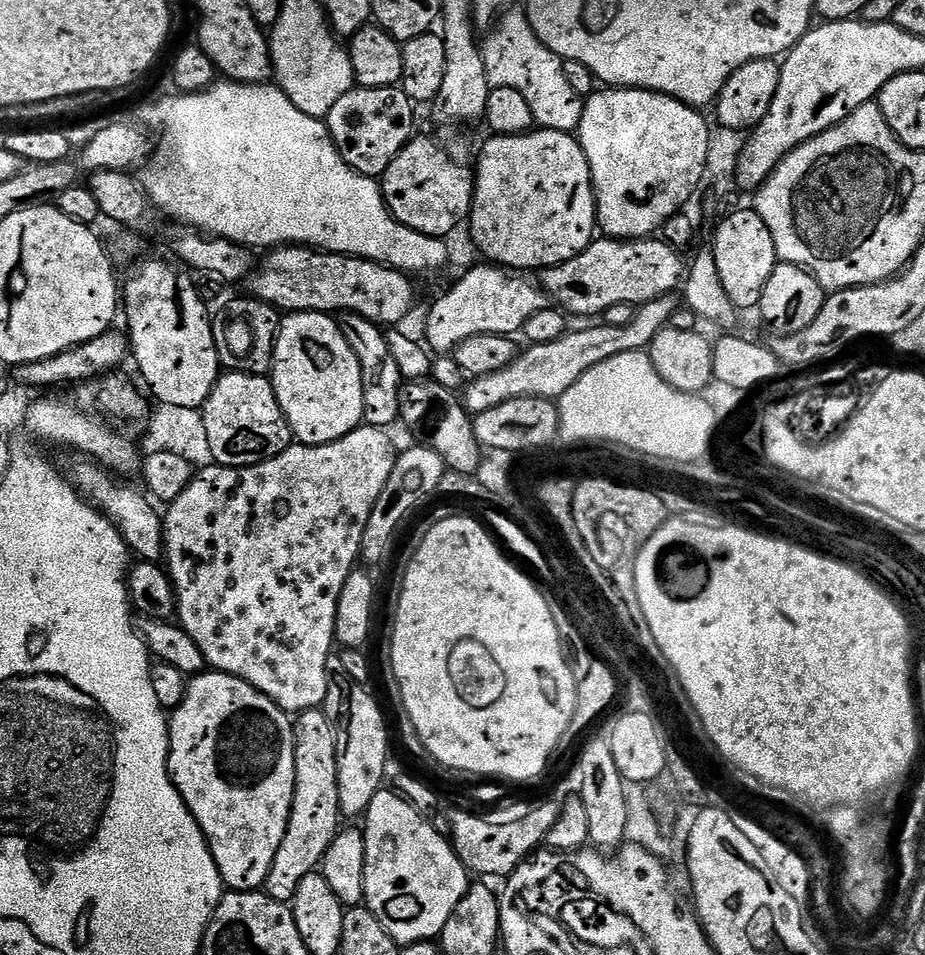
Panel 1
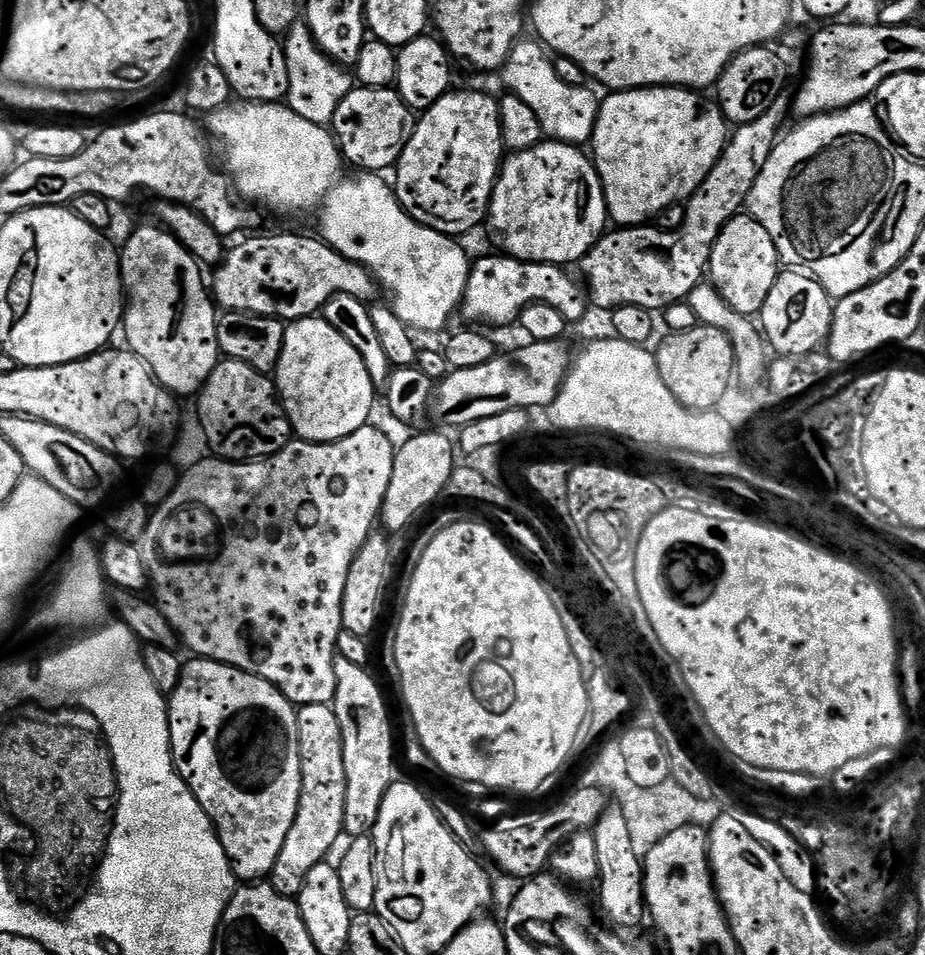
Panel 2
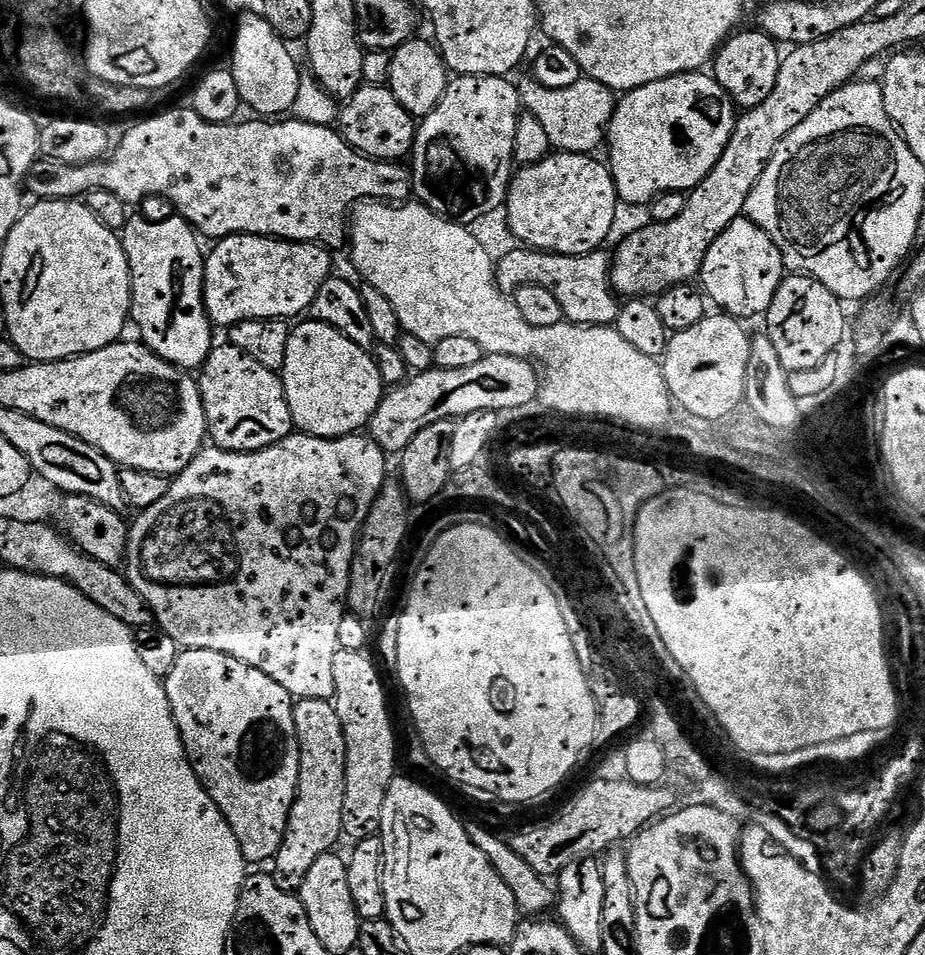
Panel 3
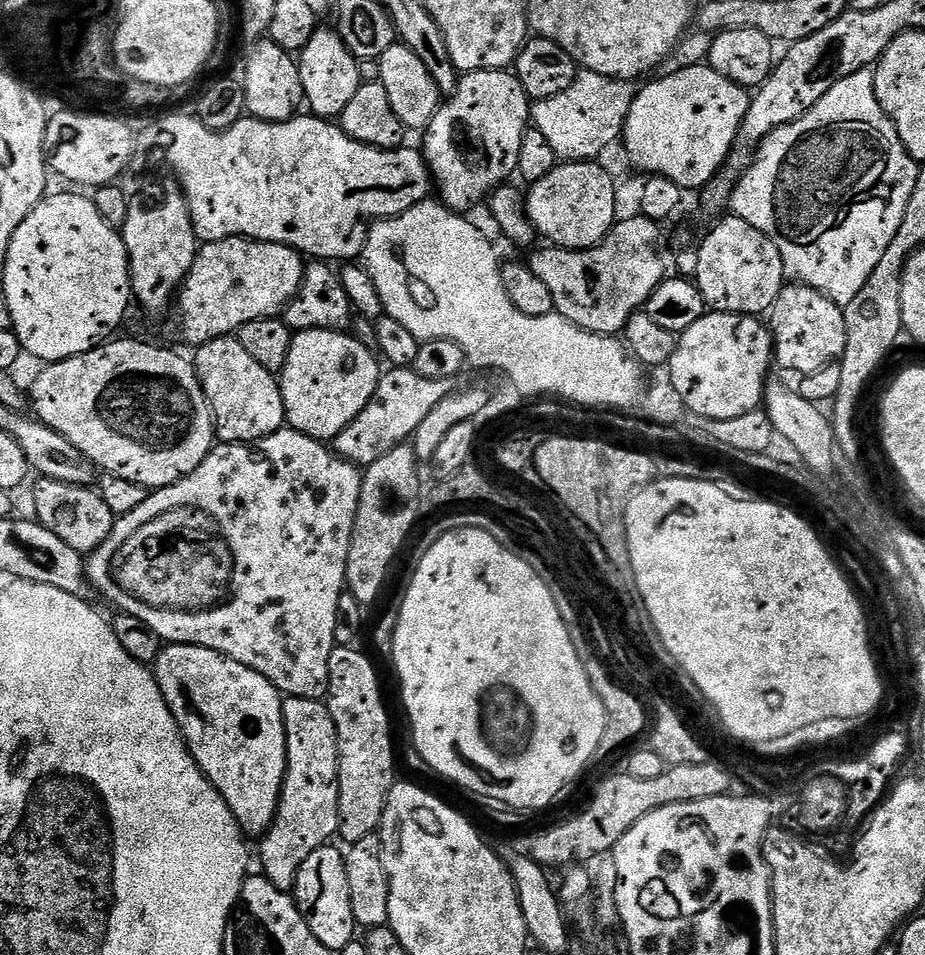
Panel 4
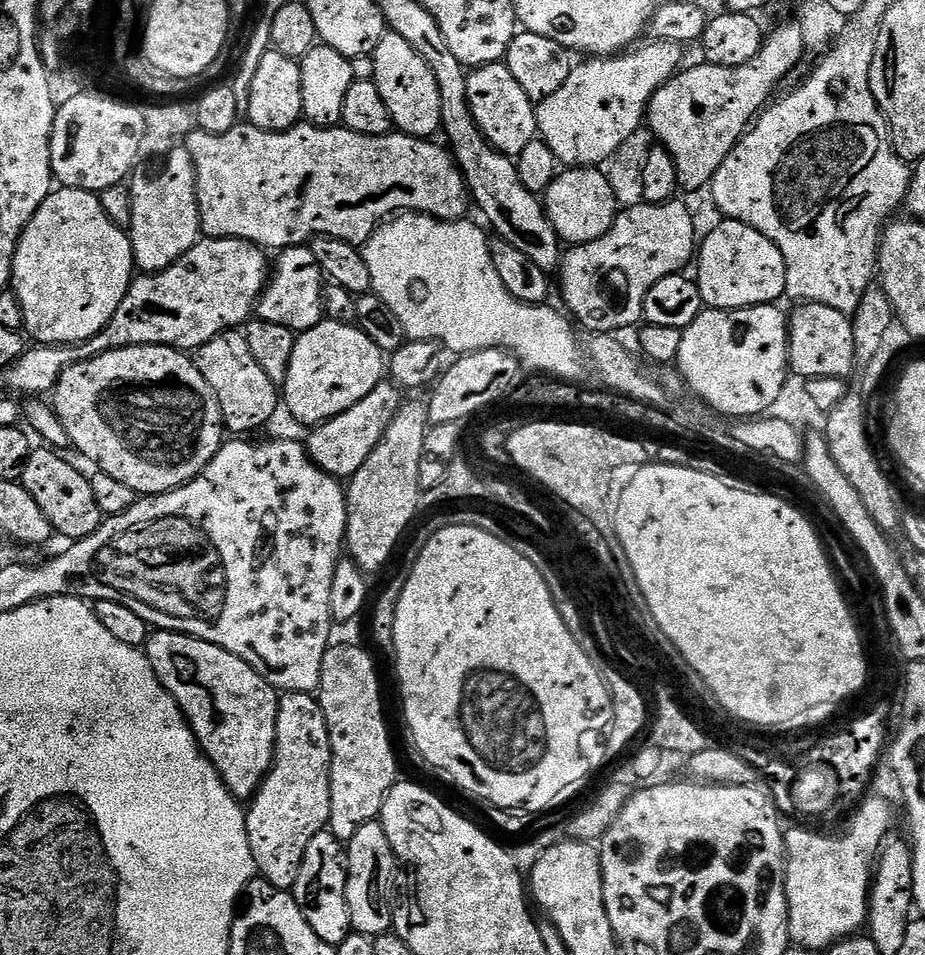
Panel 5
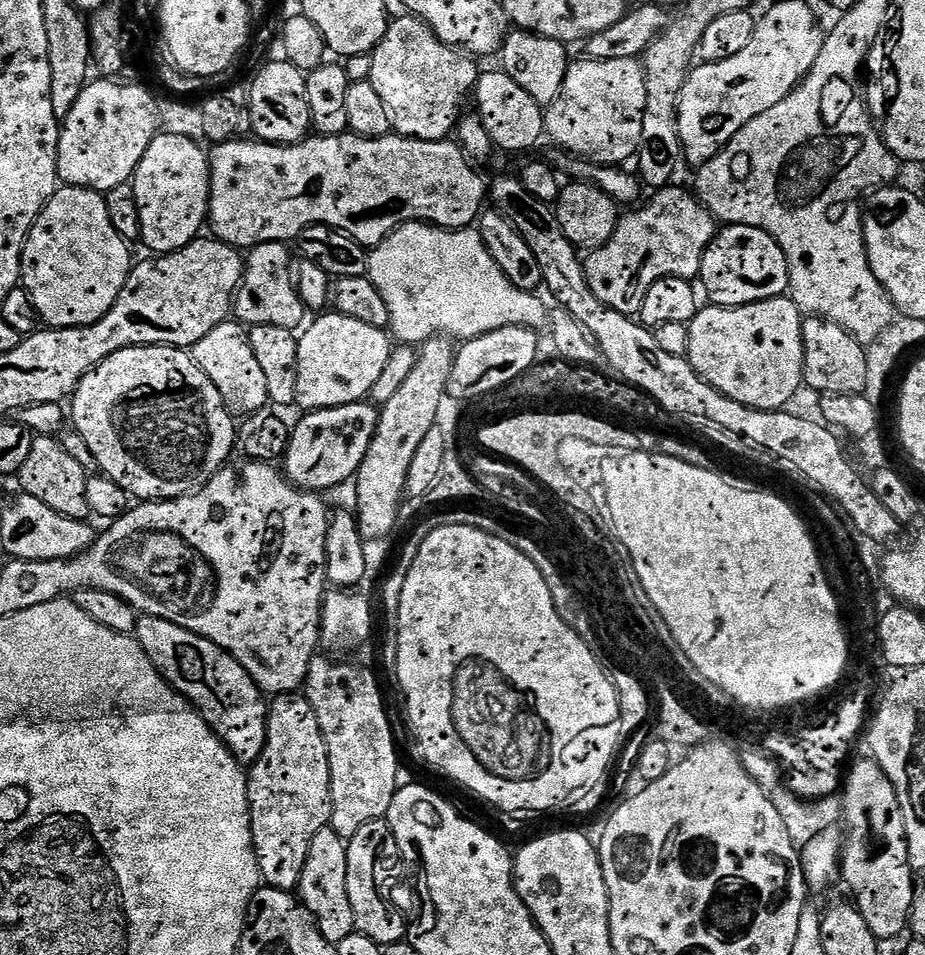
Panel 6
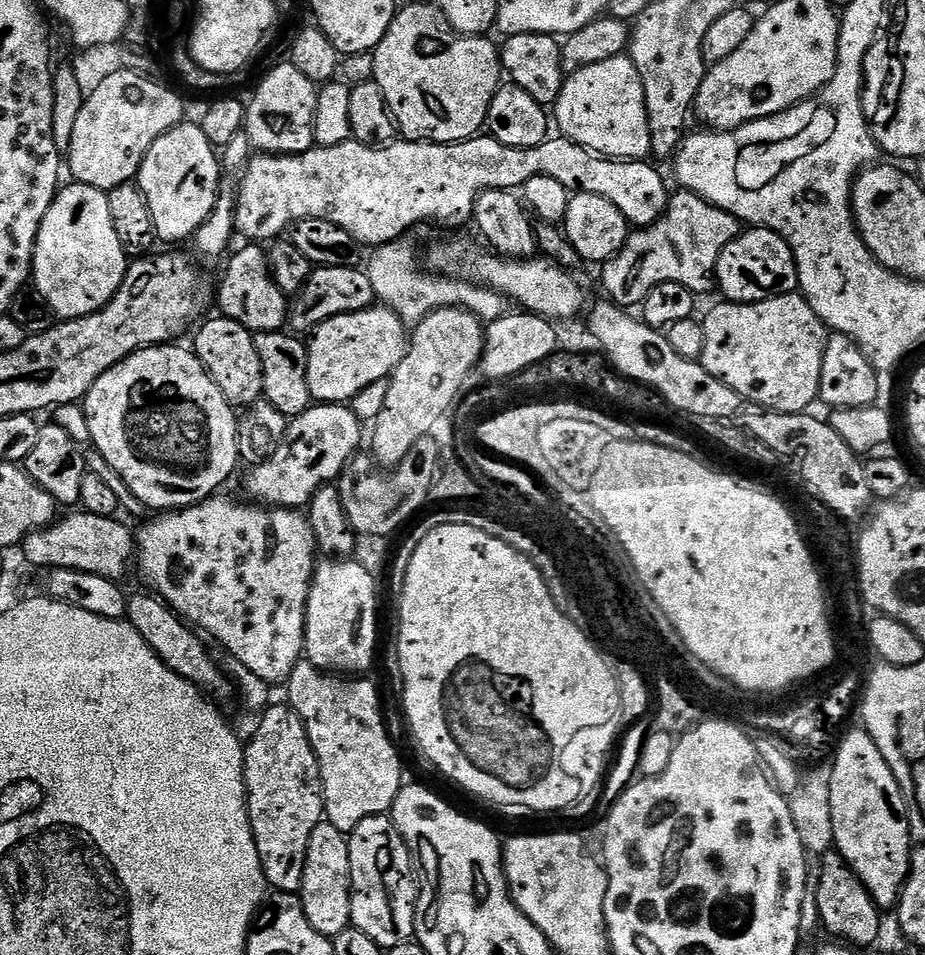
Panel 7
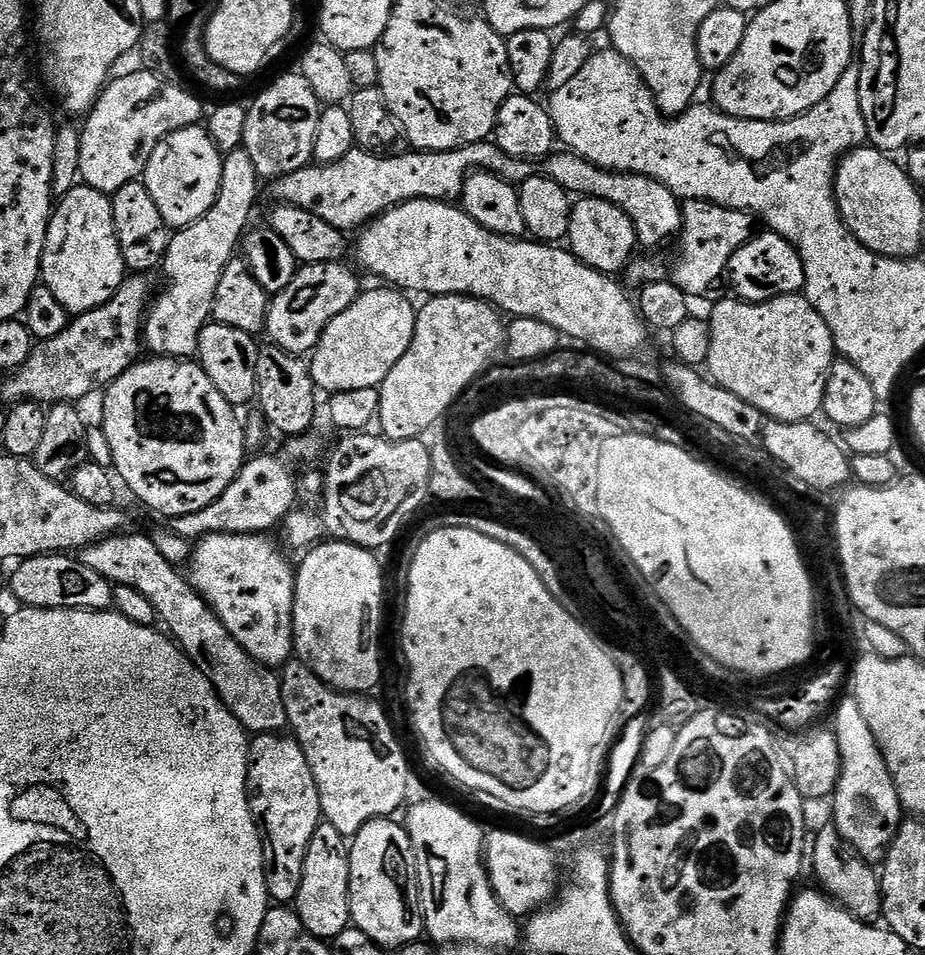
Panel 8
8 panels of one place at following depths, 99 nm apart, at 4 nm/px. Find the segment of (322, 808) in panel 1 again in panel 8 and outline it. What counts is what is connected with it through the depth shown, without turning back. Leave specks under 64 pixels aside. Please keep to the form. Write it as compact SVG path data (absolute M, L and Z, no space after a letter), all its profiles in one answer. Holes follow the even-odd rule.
M260 734L251 741L248 750L248 801L264 842L264 877L268 895L277 905L291 905L298 894L298 886L302 886L302 866L306 862L306 850L310 850L310 838L314 838L314 830L322 823L320 795L314 774L306 762L302 746L291 735Z

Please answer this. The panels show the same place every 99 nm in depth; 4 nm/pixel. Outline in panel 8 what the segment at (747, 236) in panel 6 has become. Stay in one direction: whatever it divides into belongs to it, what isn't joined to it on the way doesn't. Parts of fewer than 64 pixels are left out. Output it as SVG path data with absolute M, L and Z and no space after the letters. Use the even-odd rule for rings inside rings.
M764 230L764 233L753 235L730 258L727 279L732 279L732 288L737 297L747 300L750 304L762 304L765 300L773 300L779 296L790 296L803 293L804 290L804 266L798 250L786 238L779 236L777 232Z

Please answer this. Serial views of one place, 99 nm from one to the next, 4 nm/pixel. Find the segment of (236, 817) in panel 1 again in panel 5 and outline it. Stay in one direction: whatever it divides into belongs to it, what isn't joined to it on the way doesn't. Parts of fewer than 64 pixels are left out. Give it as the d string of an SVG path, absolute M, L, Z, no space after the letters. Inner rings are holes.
M163 630L153 631L148 637L146 655L156 679L162 682L165 693L174 697L184 711L184 716L200 744L201 752L218 770L222 782L236 795L237 800L251 801L260 791L264 777L272 769L272 761L276 758L276 727L280 705L280 696L276 689L249 664L242 662L242 658L222 650L222 646L202 642L193 636Z

